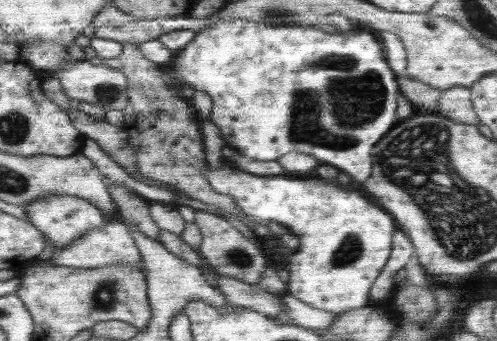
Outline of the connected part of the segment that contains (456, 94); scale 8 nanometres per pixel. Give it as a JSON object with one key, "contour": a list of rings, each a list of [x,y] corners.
{"contour":[[[461,85],[442,90],[437,111],[459,124],[477,126],[480,122],[471,103],[470,88]]]}

